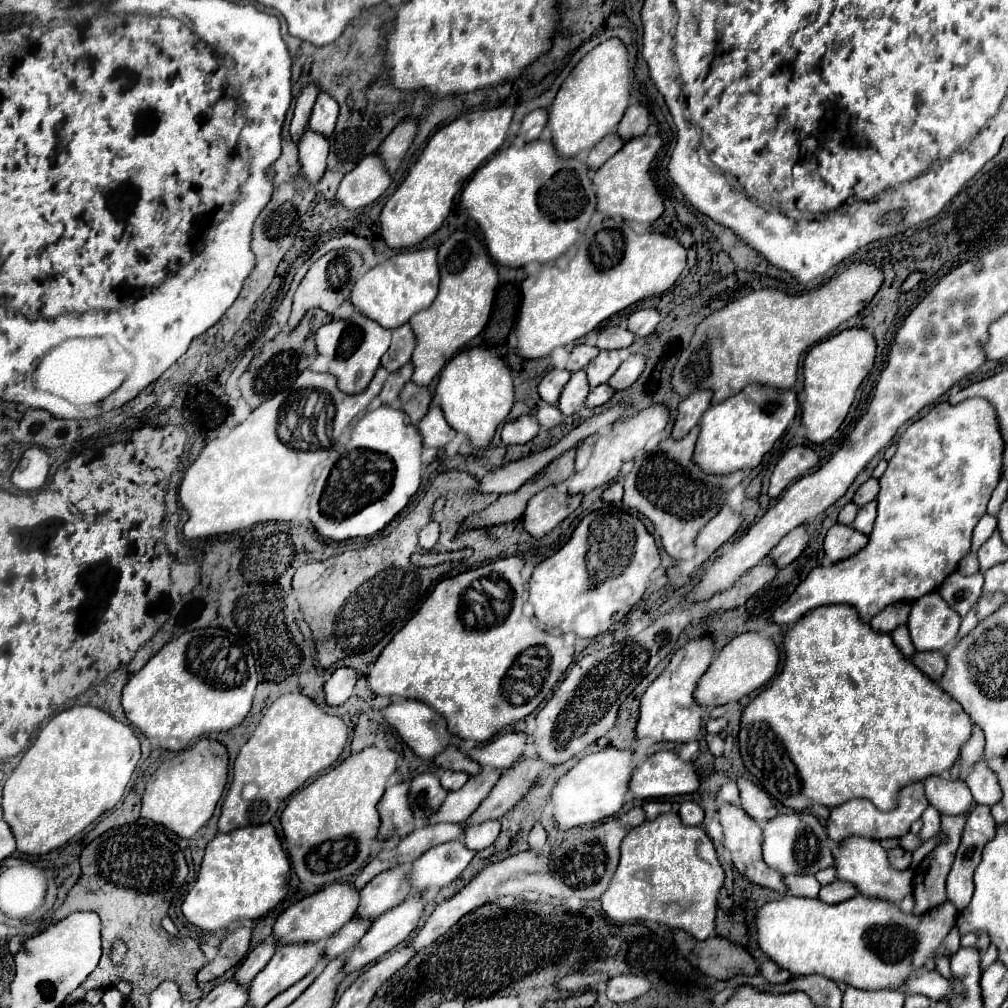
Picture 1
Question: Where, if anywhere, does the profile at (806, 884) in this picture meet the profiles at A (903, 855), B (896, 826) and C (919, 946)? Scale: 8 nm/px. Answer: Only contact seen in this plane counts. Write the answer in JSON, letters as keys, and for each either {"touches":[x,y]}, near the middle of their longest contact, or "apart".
{"A":"apart","B":"apart","C":{"touches":[802,896]}}

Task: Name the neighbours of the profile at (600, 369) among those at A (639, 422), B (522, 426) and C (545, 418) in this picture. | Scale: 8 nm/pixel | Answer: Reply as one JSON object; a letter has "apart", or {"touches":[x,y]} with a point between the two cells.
{"A":"apart","B":"apart","C":"apart"}

